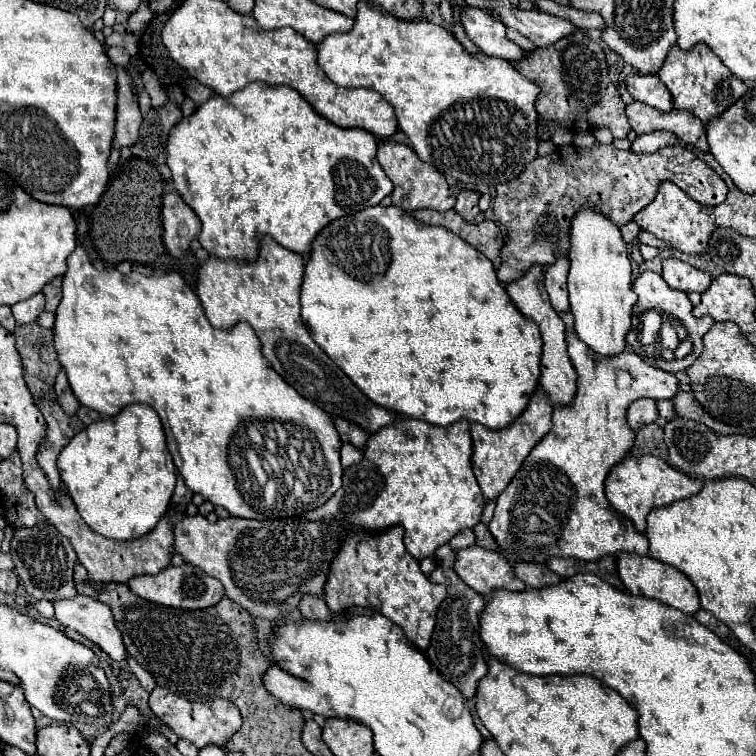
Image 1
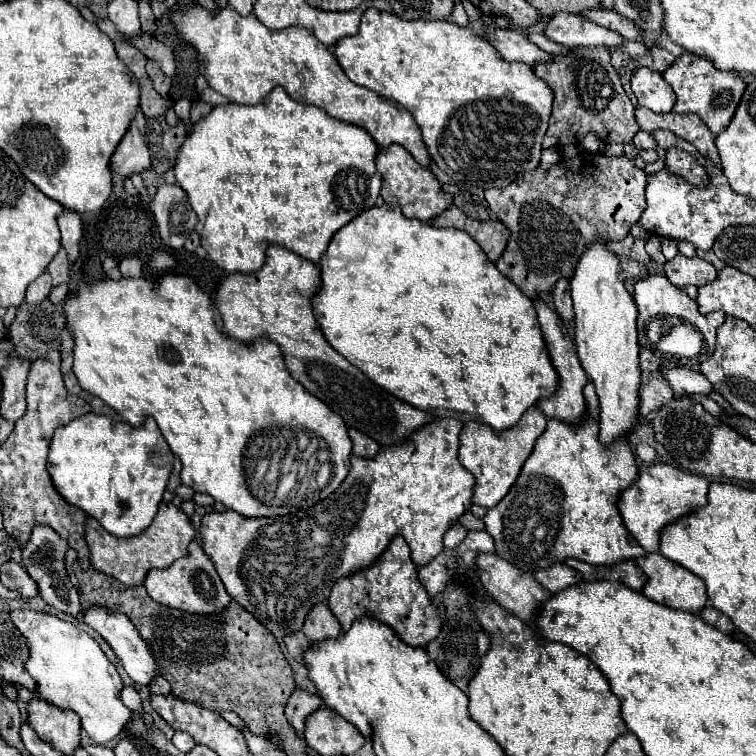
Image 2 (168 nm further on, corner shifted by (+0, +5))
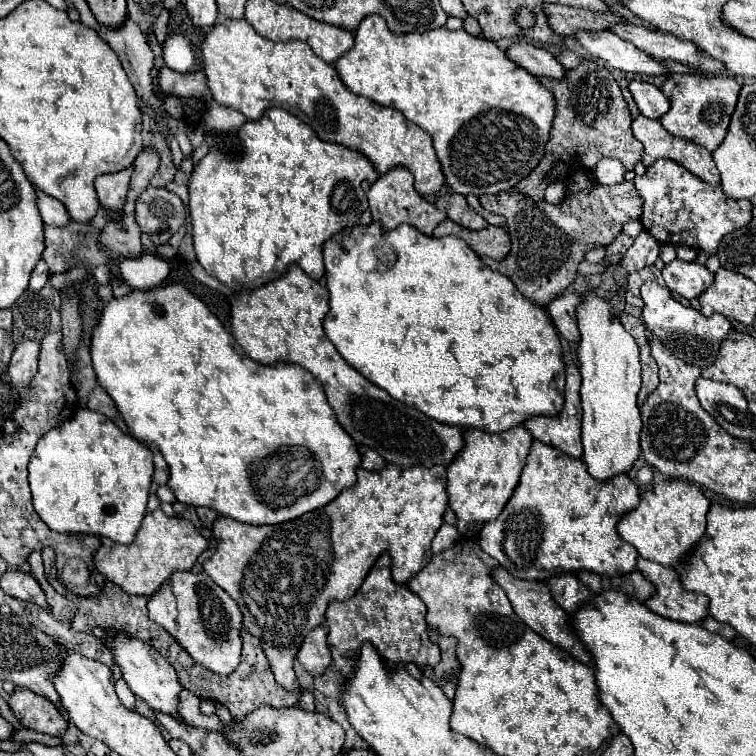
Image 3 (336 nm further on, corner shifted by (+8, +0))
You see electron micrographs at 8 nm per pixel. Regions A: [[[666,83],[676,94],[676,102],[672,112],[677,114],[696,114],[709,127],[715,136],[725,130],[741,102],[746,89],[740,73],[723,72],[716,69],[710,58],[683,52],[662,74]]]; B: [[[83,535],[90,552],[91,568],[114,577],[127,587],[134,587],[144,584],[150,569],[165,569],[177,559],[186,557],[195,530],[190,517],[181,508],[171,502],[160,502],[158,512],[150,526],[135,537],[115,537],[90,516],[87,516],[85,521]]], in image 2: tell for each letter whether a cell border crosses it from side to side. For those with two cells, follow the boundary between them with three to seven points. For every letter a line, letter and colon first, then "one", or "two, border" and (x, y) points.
A: one
B: one

